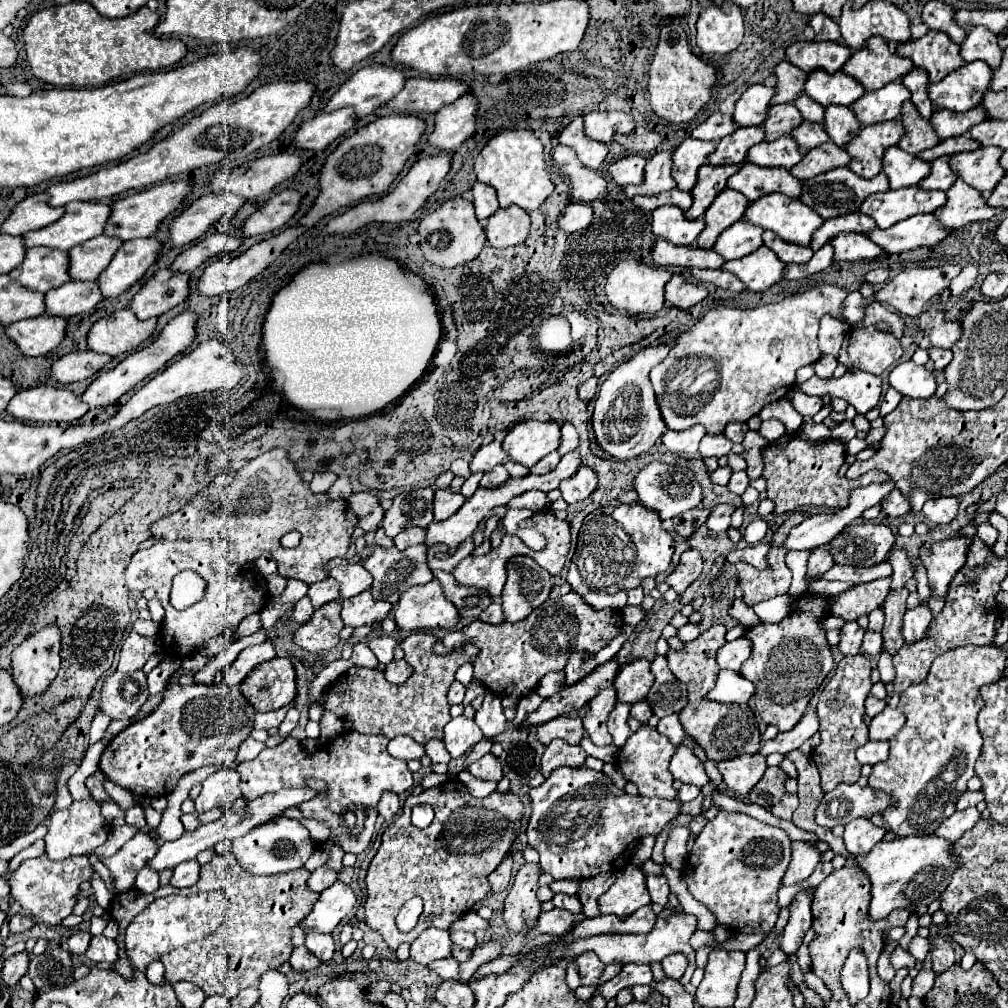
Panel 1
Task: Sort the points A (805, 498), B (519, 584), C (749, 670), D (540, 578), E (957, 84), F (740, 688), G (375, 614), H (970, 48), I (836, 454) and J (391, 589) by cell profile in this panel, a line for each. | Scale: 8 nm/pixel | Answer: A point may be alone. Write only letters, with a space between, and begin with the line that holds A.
A I
B D
C
E
F
G
H
J

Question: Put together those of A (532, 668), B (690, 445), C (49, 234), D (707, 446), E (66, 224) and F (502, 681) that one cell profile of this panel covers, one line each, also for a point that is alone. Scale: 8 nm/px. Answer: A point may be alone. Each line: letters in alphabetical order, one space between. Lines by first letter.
A F
B
C E
D

